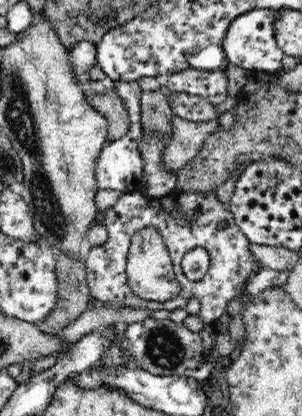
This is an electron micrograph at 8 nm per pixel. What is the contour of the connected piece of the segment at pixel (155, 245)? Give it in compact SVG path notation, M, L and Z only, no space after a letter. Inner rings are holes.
M155 226L139 230L131 238L126 260L126 274L129 288L140 300L162 303L175 298L180 293L179 281L169 251Z

